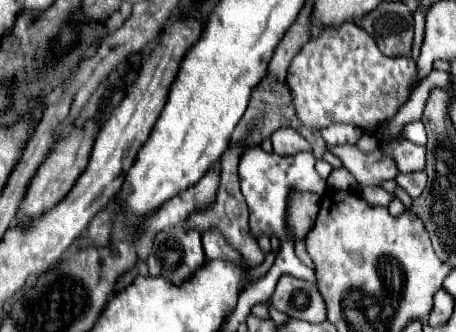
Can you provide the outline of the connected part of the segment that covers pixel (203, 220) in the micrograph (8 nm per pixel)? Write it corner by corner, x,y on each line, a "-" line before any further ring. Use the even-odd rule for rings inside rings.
242,146
236,148
228,148
222,158
220,158
220,168
222,168
222,180
220,180
220,188
216,194
216,204
212,206
212,210
204,210
200,214
192,214
184,226
186,228
196,228
200,232
208,230
208,226
216,226
222,230
222,234
226,236
226,240
242,254
242,258
254,268
260,266
266,258
266,254
262,252
262,248
258,246
258,242
254,240
254,236
250,234
250,226
248,226
248,206
244,202
244,196
240,192
240,182
238,182
238,160
242,154

